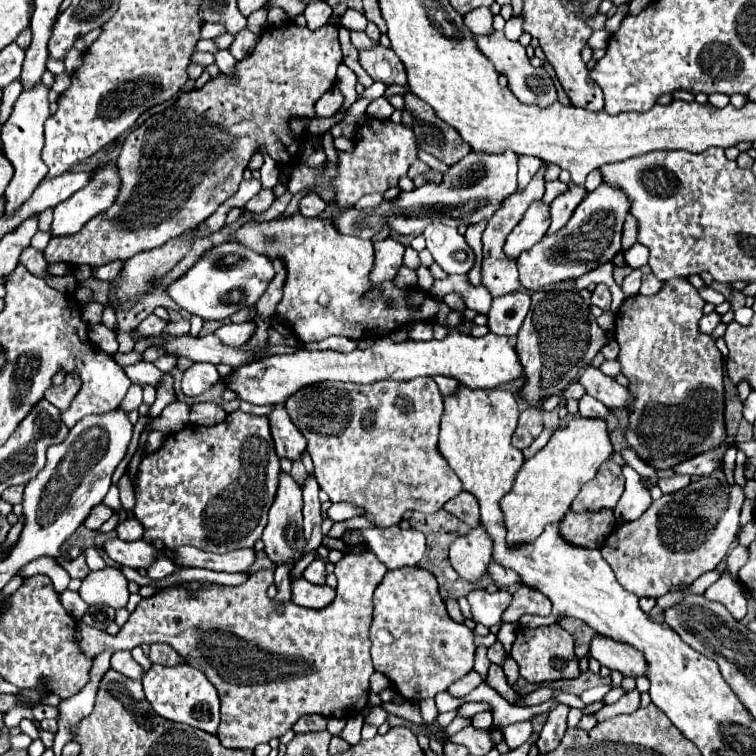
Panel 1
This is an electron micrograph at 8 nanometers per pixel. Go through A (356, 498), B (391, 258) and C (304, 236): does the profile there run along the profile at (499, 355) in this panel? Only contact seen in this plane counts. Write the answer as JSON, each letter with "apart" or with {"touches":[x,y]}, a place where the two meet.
{"A":{"touches":[358,383]},"B":"apart","C":{"touches":[380,337]}}

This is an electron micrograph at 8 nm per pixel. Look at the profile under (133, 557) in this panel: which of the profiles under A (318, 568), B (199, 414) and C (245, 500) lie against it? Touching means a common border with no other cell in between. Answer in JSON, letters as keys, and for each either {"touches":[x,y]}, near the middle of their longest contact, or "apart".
{"A":"apart","B":"apart","C":{"touches":[146,541]}}

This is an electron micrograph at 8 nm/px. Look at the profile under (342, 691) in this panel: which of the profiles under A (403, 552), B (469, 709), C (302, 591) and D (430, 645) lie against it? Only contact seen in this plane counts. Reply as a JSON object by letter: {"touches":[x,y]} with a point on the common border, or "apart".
{"A":{"touches":[378,559]},"B":"apart","C":{"touches":[314,608]},"D":{"touches":[371,622]}}

